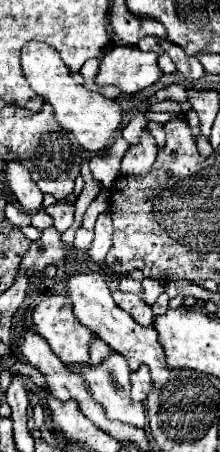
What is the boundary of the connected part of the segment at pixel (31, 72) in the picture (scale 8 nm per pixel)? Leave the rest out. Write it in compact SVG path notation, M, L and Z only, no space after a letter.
M32 41L32 43L24 45L24 49L22 49L22 69L24 69L24 77L28 79L30 87L38 95L42 95L46 103L50 103L54 107L58 123L64 125L68 131L72 131L74 137L78 139L78 143L86 151L98 153L100 149L110 145L112 133L118 131L120 125L122 125L122 107L120 107L118 101L106 99L104 95L100 95L96 91L88 91L86 87L78 85L72 79L70 69L60 59L58 51L50 45L46 45L46 43Z

